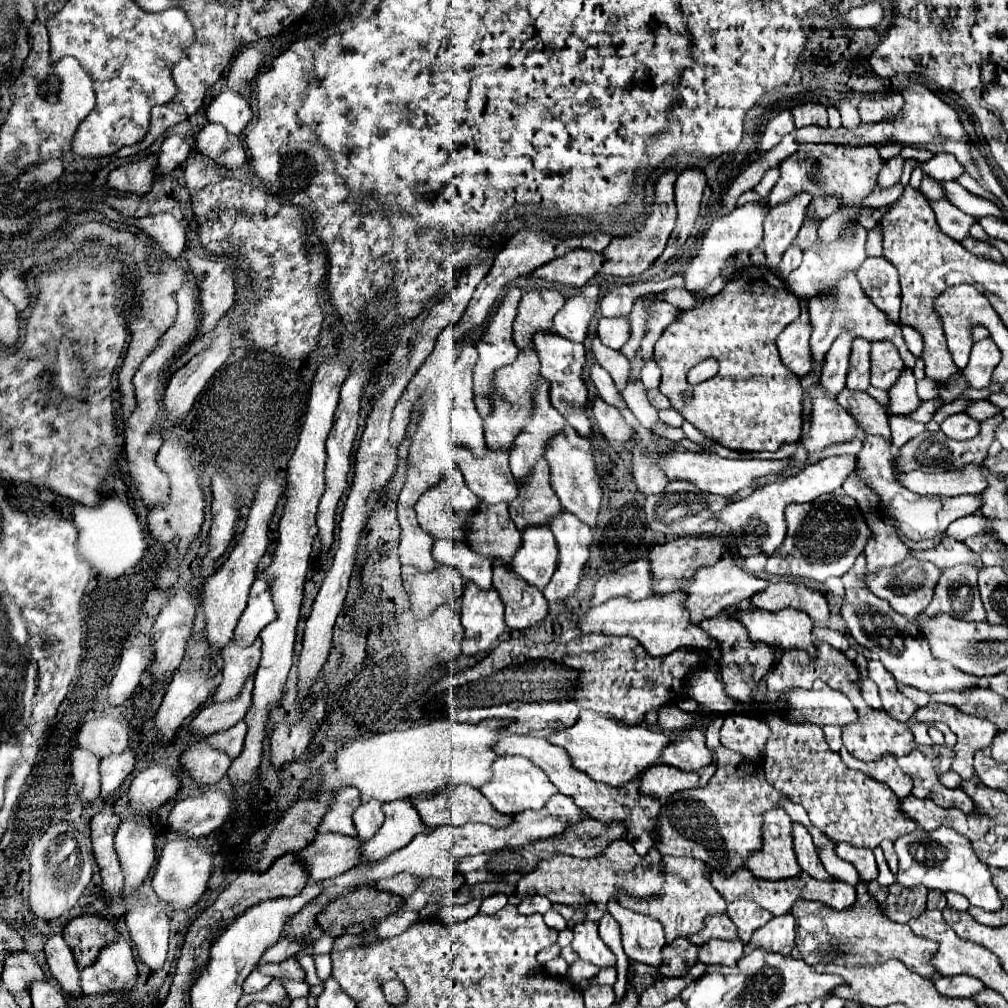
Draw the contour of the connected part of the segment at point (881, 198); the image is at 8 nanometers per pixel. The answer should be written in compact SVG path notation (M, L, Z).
M875 186L873 192L863 200L863 208L883 208L883 206L889 206L891 202L897 200L897 186L889 186L889 188L883 188L883 186Z

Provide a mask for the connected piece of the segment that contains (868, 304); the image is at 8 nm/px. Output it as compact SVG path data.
M855 272L853 274L843 274L837 280L837 286L833 286L833 290L829 290L829 294L819 294L817 298L809 300L809 316L811 316L811 352L813 352L813 364L821 362L829 350L829 346L833 344L833 340L837 338L839 332L849 330L855 332L855 336L861 338L869 338L869 342L893 342L893 346L897 346L905 366L913 368L917 358L907 350L903 336L901 336L901 326L893 324L887 320L887 316L865 296L865 292L861 290Z

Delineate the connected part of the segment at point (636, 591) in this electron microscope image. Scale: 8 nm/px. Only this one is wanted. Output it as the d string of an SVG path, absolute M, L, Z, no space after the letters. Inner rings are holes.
M647 558L631 562L625 568L617 570L617 572L609 572L607 576L603 576L595 584L591 606L603 604L613 596L625 596L629 600L643 600L643 598L653 596Z

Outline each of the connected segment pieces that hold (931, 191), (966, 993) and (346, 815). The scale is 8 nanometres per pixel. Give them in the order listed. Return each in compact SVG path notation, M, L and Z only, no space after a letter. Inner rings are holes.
M923 174L921 192L923 192L929 200L947 200L947 198L945 198L945 192L941 190L941 182L933 180L933 178L927 176L927 174Z
M957 974L957 976L949 976L949 978L937 978L935 988L945 996L969 998L983 988L983 982L979 978L969 976L969 974L963 974L963 976Z
M345 788L339 790L333 800L331 806L327 810L327 814L323 816L323 822L319 824L319 832L333 832L333 834L343 834L343 836L353 836L355 826L351 822L351 814L353 810L359 806L359 790L355 788Z

